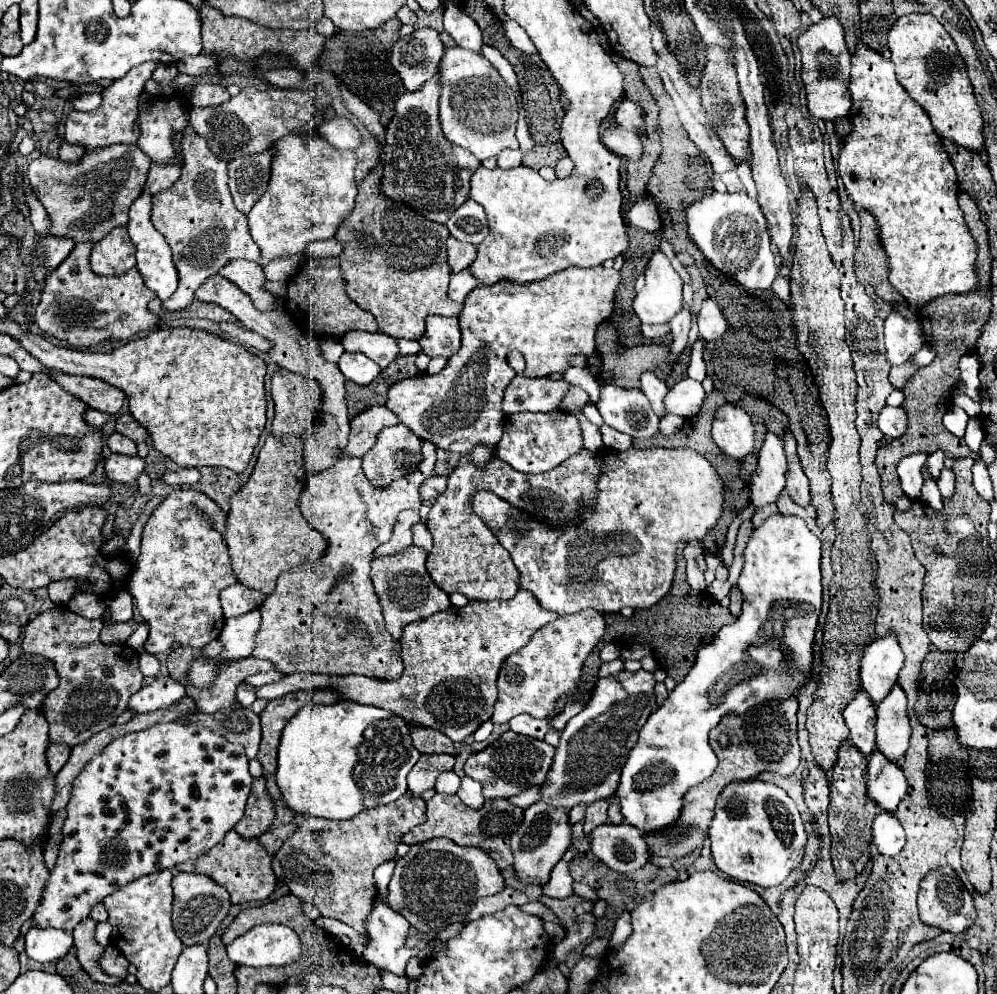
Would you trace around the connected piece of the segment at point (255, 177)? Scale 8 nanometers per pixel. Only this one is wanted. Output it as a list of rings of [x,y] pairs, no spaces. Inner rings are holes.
[[[271,151],[239,157],[229,163],[229,189],[233,203],[241,213],[249,213],[255,201],[265,193],[271,173]]]

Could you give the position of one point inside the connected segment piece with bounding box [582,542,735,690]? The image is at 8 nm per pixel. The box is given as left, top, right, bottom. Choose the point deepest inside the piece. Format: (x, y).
(676, 628)

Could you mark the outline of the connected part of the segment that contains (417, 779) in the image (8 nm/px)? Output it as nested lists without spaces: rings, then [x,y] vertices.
[[[421,755],[415,767],[407,775],[407,785],[413,795],[421,795],[427,789],[435,787],[435,779],[441,771],[447,771],[455,765],[453,755]]]

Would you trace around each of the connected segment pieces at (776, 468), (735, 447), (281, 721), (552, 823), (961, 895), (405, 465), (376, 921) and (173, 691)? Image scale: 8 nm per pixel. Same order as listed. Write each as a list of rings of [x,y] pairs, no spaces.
[[[767,433],[765,443],[759,451],[759,465],[751,475],[751,503],[755,507],[763,507],[775,503],[785,489],[785,473],[787,461],[783,453],[783,439]]]
[[[721,405],[713,419],[713,441],[725,455],[743,459],[753,451],[755,445],[751,417],[737,405]]]
[[[295,691],[291,695],[285,695],[281,699],[273,699],[267,703],[267,707],[261,713],[261,729],[263,729],[263,739],[259,747],[257,759],[263,765],[263,775],[267,779],[267,791],[275,801],[281,799],[277,781],[275,781],[275,771],[277,771],[277,747],[281,739],[281,731],[287,725],[287,721],[301,711],[305,705],[331,705],[335,701],[345,701],[337,691]]]
[[[537,801],[525,809],[525,819],[511,837],[511,851],[515,855],[513,867],[517,869],[519,877],[525,883],[539,881],[541,885],[545,885],[549,881],[551,869],[557,865],[563,853],[571,847],[571,841],[573,841],[573,833],[571,833],[569,815],[559,813],[559,809],[549,809],[545,807],[543,801]]]
[[[939,867],[937,871],[929,873],[925,881],[921,881],[917,905],[919,905],[919,915],[923,923],[931,927],[939,927],[943,931],[951,931],[951,933],[967,931],[977,919],[973,897],[951,867]]]
[[[403,425],[385,427],[377,443],[363,457],[363,471],[375,487],[385,487],[391,481],[405,477],[423,461],[421,439]]]
[[[377,897],[375,907],[367,919],[367,933],[371,943],[363,951],[363,959],[399,977],[407,977],[405,965],[409,957],[417,956],[427,946],[426,941],[421,941],[415,948],[405,947],[407,931],[409,921],[405,921],[401,913],[389,909],[381,897]]]
[[[159,675],[129,699],[129,709],[137,713],[165,709],[177,703],[181,697],[185,697],[185,687],[169,675]]]

